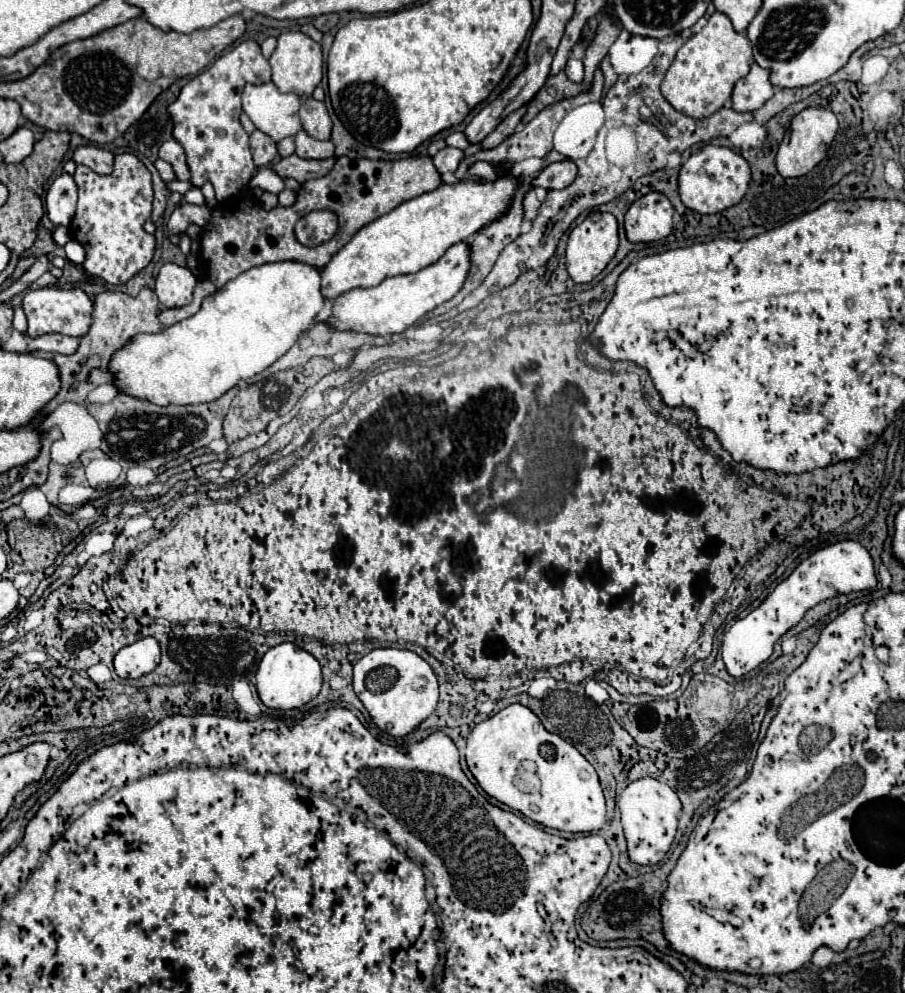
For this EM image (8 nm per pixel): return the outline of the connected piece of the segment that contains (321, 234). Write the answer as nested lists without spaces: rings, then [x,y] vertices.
[[[311,211],[295,225],[295,235],[303,245],[321,245],[337,231],[337,215],[333,211]]]

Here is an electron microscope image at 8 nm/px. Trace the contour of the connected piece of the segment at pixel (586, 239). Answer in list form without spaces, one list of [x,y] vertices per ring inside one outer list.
[[[589,213],[583,223],[579,223],[571,233],[569,233],[569,241],[567,241],[567,251],[565,251],[565,259],[567,259],[567,271],[571,275],[571,279],[575,283],[589,283],[593,277],[597,277],[607,263],[613,259],[615,251],[617,251],[619,239],[617,239],[617,219],[611,213]]]

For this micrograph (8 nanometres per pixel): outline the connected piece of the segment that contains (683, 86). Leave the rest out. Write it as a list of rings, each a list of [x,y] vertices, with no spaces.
[[[713,13],[707,25],[677,51],[675,61],[661,83],[661,93],[683,115],[703,119],[719,111],[731,99],[735,83],[747,75],[751,63],[753,53],[749,39],[733,29],[727,15]]]

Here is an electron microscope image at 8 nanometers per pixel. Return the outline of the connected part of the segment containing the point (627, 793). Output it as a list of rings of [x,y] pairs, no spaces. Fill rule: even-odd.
[[[643,777],[625,787],[617,805],[621,811],[621,825],[629,847],[629,859],[637,865],[657,865],[675,839],[681,813],[679,797],[665,783],[653,777]]]

